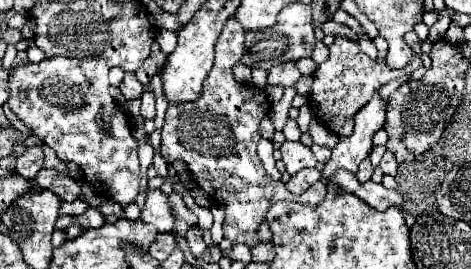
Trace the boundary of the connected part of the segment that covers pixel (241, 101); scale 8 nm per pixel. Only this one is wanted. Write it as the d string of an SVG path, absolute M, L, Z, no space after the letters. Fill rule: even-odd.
M230 18L226 22L226 26L222 28L222 34L218 36L216 42L216 58L214 58L214 66L208 72L206 80L204 80L204 88L202 88L202 96L200 100L192 102L192 104L168 104L166 110L166 118L164 118L164 126L162 126L162 144L160 144L160 154L162 158L172 164L174 160L184 160L188 164L188 170L192 172L194 182L208 194L208 198L212 202L218 202L224 206L226 210L226 218L224 218L224 238L230 240L232 244L248 244L248 246L256 246L256 228L260 226L260 222L264 222L268 208L278 202L278 200L294 200L294 202L304 202L304 204L318 204L324 200L326 194L326 184L322 180L318 180L316 184L312 184L312 188L308 188L308 192L296 196L292 192L286 190L286 186L280 180L274 180L266 174L258 154L256 154L256 144L260 140L260 132L258 132L258 122L268 114L270 110L270 102L266 98L266 94L262 90L258 90L256 86L242 86L234 80L232 76L232 66L240 62L240 56L244 56L244 30L242 26Z

